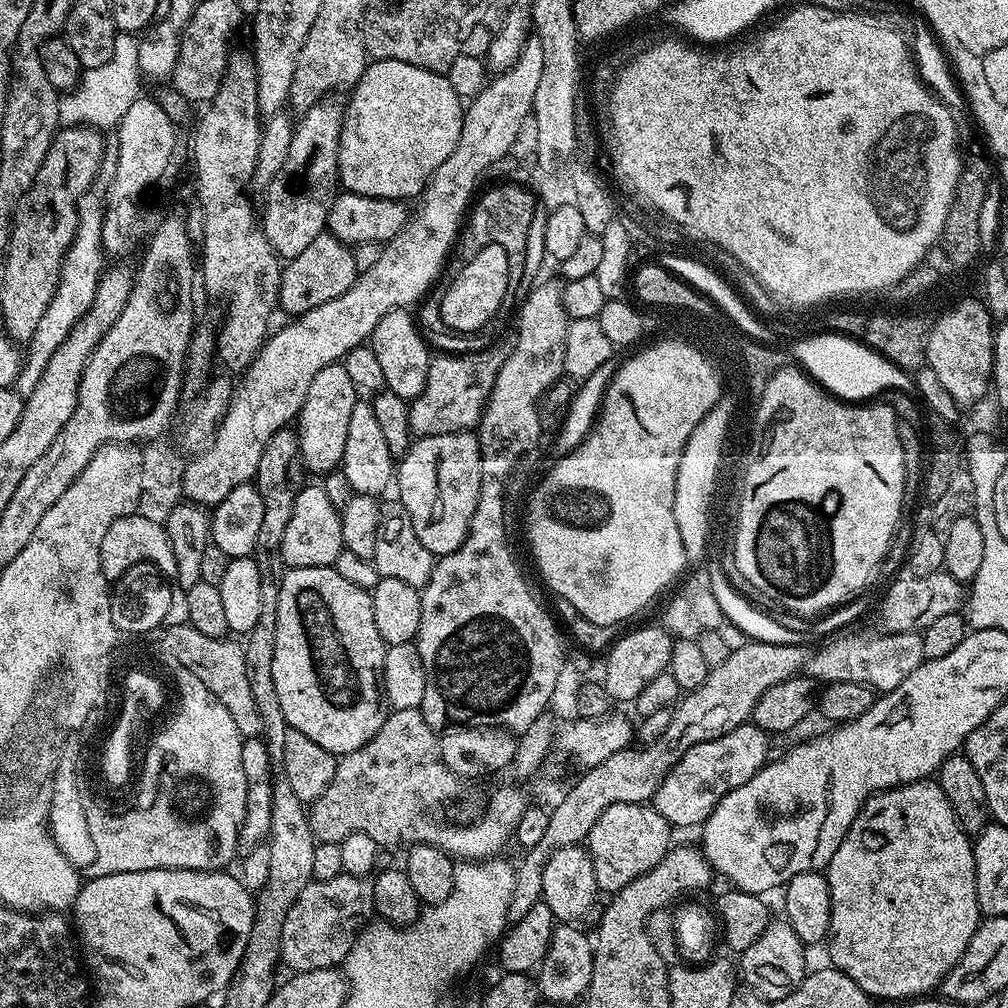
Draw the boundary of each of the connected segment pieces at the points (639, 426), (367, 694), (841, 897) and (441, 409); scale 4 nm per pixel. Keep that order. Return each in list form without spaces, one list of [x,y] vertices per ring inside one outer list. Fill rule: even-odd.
[[[668,344],[668,348],[651,348],[645,347],[643,352],[637,354],[637,356],[632,356],[628,361],[621,363],[616,372],[616,375],[611,380],[611,384],[608,385],[608,391],[604,395],[603,404],[600,406],[599,416],[595,420],[595,424],[592,427],[591,432],[581,444],[573,450],[573,452],[566,453],[565,456],[559,457],[555,462],[556,465],[541,478],[536,484],[536,489],[528,496],[528,544],[532,547],[532,556],[536,559],[536,568],[540,571],[540,576],[542,579],[548,583],[548,588],[552,592],[557,592],[555,595],[559,599],[565,600],[566,602],[571,602],[574,606],[574,610],[578,610],[586,618],[590,618],[590,622],[595,624],[615,624],[617,626],[623,625],[623,620],[628,620],[631,618],[635,612],[640,612],[680,571],[686,567],[686,561],[684,558],[684,547],[682,546],[682,534],[678,534],[678,522],[674,522],[674,490],[676,489],[676,479],[678,478],[678,466],[682,462],[682,454],[686,450],[686,442],[690,438],[690,434],[694,434],[694,430],[698,426],[698,422],[702,422],[702,418],[706,418],[706,414],[716,405],[716,401],[720,399],[722,393],[722,382],[720,386],[721,377],[718,375],[717,369],[712,366],[710,361],[696,356],[695,350],[690,350],[688,348],[676,348],[676,344]]]
[[[335,567],[288,568],[282,578],[282,590],[278,590],[273,678],[289,728],[306,734],[306,738],[318,742],[322,750],[330,750],[337,758],[366,746],[384,725],[386,715],[382,703],[385,647],[374,623],[369,589],[346,582]]]
[[[917,782],[902,784],[899,788],[890,788],[883,792],[869,796],[860,813],[854,818],[850,830],[842,838],[838,850],[834,850],[834,858],[830,858],[826,869],[830,898],[832,899],[832,913],[830,914],[830,930],[826,941],[831,967],[844,972],[869,997],[881,996],[884,1000],[903,1002],[913,998],[924,998],[935,993],[946,978],[946,974],[960,961],[966,946],[970,946],[970,938],[974,938],[976,928],[981,924],[980,907],[978,906],[978,890],[976,889],[976,867],[972,853],[973,841],[969,833],[960,827],[958,818],[954,814],[952,804],[942,794],[939,783]]]
[[[509,334],[509,336],[502,337],[497,344],[482,349],[481,352],[468,352],[465,356],[433,355],[428,361],[426,386],[422,390],[422,394],[418,394],[408,406],[408,417],[410,418],[413,437],[466,432],[475,429],[479,425],[480,416],[484,413],[484,405],[488,403],[488,395],[494,386],[494,380],[498,378],[498,370],[502,370],[506,358],[510,358],[515,345],[515,335]]]

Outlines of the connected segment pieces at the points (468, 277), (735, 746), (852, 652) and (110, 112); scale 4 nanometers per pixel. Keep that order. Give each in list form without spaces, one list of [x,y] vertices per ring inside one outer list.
[[[491,244],[470,262],[460,266],[460,273],[448,280],[448,289],[442,298],[442,322],[445,329],[456,332],[476,332],[484,328],[496,316],[496,311],[504,304],[508,296],[508,284],[512,275],[512,261],[502,246]]]
[[[745,722],[725,736],[690,746],[680,761],[668,769],[666,778],[651,798],[651,807],[662,814],[662,818],[666,818],[673,829],[695,829],[703,825],[721,798],[738,786],[750,782],[757,770],[764,767],[770,756],[768,740],[769,737],[762,729],[751,722]]]
[[[884,632],[880,636],[844,636],[841,640],[838,638],[829,639],[825,648],[820,648],[816,653],[809,655],[806,660],[806,672],[813,680],[817,682],[858,682],[865,684],[867,688],[883,694],[899,688],[919,664],[925,663],[926,657],[922,650],[922,635],[919,632]]]
[[[117,31],[115,36],[114,54],[103,66],[87,68],[81,73],[79,83],[71,90],[65,93],[59,104],[59,118],[63,127],[94,127],[101,130],[107,128],[113,129],[119,125],[120,120],[130,110],[135,100],[139,99],[140,80],[142,73],[138,66],[138,46],[140,45],[139,35],[132,32]]]

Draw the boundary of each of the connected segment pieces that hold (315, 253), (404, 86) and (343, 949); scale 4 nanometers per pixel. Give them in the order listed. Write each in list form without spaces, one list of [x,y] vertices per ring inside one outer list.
[[[325,230],[318,238],[314,238],[314,242],[310,242],[310,246],[306,246],[306,250],[302,250],[302,254],[291,257],[283,265],[279,307],[285,308],[289,317],[301,316],[303,312],[322,306],[322,302],[330,302],[330,298],[338,298],[338,294],[346,294],[357,275],[353,249]]]
[[[372,60],[349,96],[352,97],[346,103],[344,118],[340,121],[339,183],[347,191],[374,198],[404,202],[407,196],[419,197],[438,166],[454,154],[454,146],[458,146],[462,134],[465,105],[460,96],[454,94],[454,86],[450,86],[447,75],[397,60]]]
[[[345,874],[329,880],[312,880],[278,928],[281,961],[288,963],[293,973],[343,965],[352,943],[369,919],[367,916],[371,917],[373,912],[371,879]]]

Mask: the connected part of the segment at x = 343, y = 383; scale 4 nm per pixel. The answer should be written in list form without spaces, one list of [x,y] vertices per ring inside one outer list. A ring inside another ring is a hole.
[[[343,363],[322,366],[306,390],[306,398],[300,407],[300,414],[294,424],[294,431],[300,443],[300,459],[307,471],[327,474],[335,472],[343,465],[346,450],[346,433],[350,413],[358,399],[358,389],[350,380]]]

